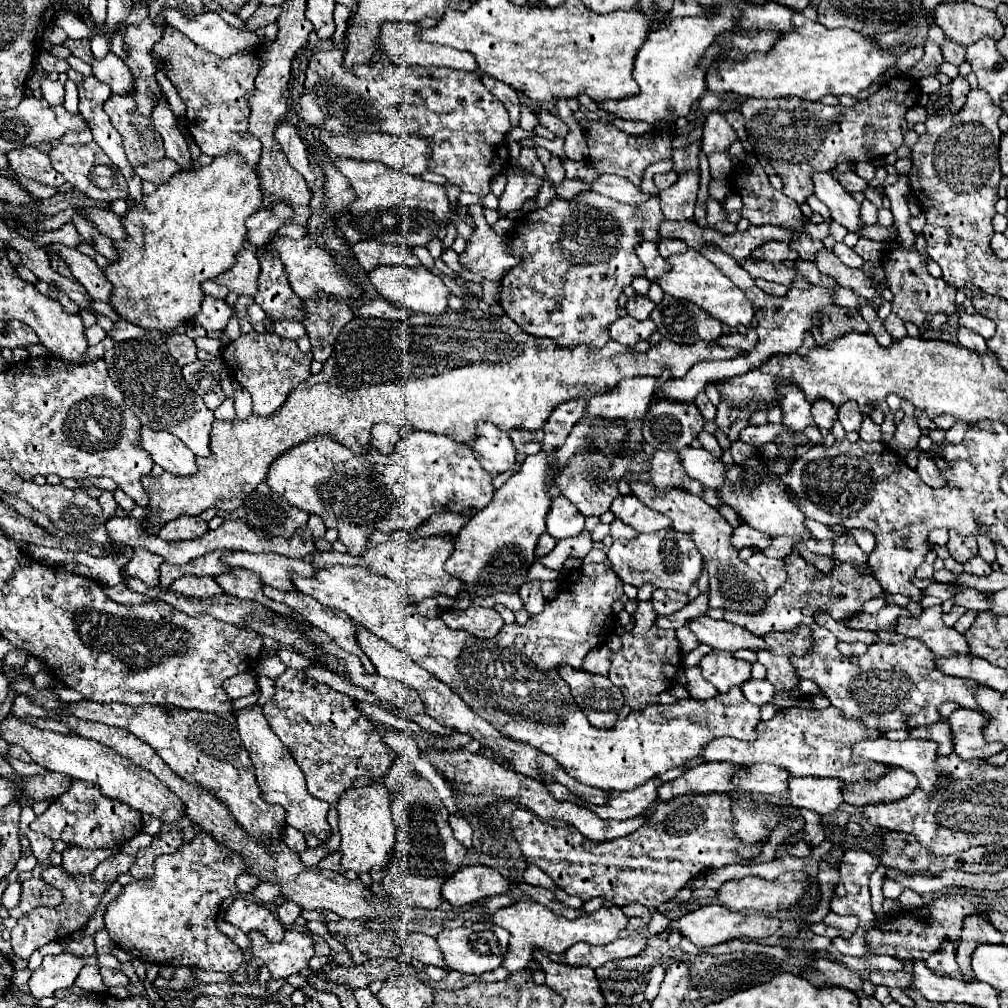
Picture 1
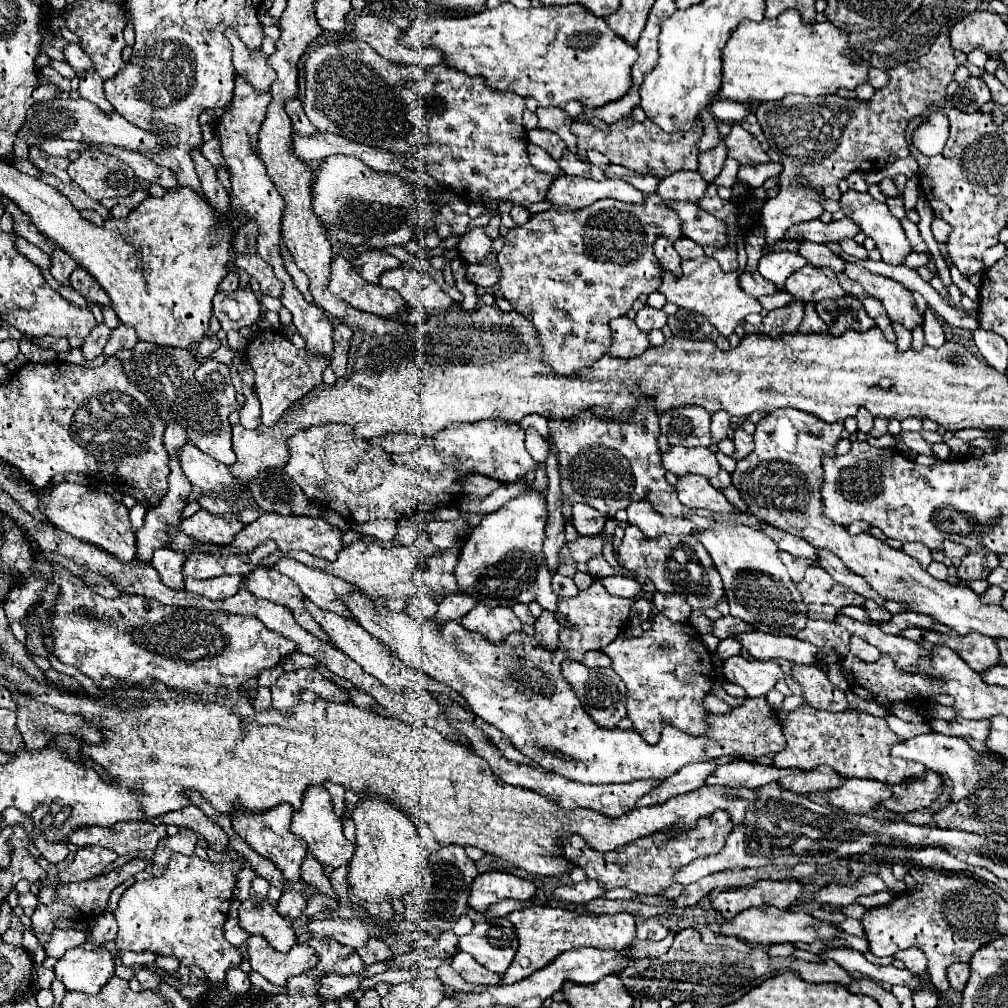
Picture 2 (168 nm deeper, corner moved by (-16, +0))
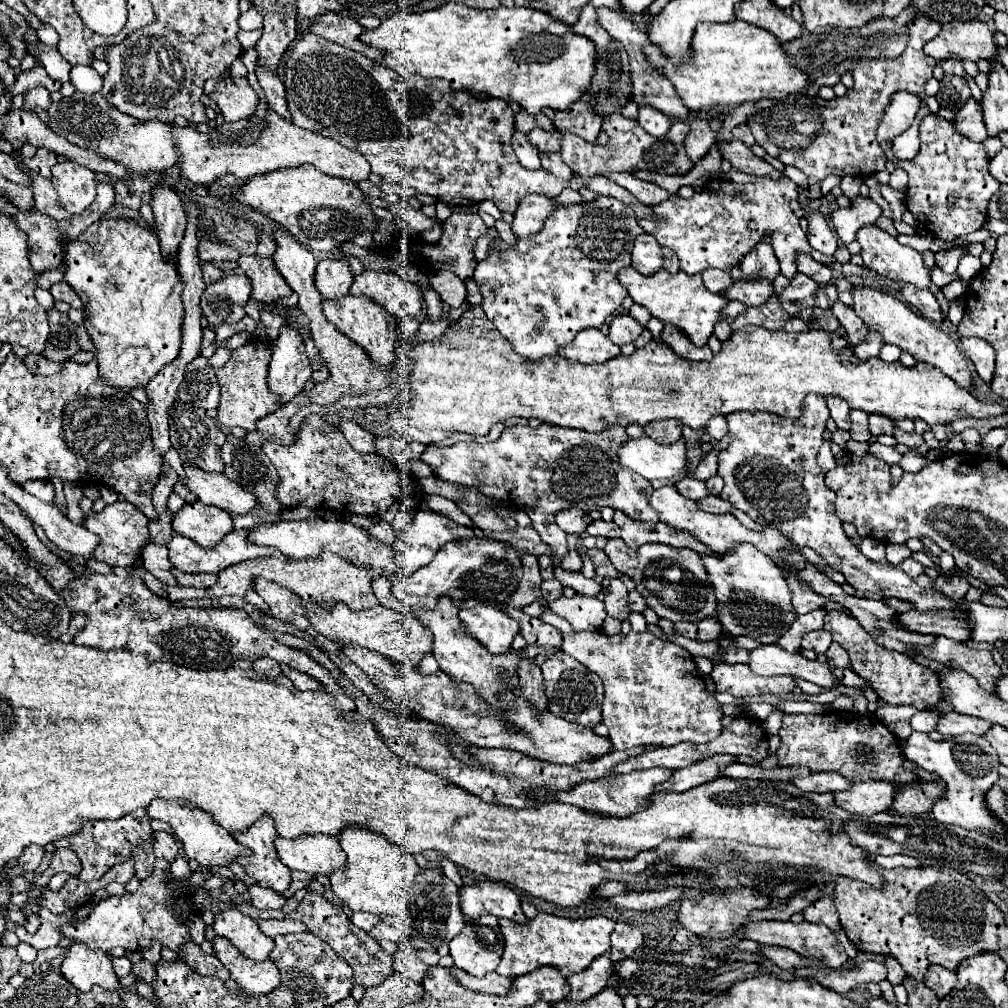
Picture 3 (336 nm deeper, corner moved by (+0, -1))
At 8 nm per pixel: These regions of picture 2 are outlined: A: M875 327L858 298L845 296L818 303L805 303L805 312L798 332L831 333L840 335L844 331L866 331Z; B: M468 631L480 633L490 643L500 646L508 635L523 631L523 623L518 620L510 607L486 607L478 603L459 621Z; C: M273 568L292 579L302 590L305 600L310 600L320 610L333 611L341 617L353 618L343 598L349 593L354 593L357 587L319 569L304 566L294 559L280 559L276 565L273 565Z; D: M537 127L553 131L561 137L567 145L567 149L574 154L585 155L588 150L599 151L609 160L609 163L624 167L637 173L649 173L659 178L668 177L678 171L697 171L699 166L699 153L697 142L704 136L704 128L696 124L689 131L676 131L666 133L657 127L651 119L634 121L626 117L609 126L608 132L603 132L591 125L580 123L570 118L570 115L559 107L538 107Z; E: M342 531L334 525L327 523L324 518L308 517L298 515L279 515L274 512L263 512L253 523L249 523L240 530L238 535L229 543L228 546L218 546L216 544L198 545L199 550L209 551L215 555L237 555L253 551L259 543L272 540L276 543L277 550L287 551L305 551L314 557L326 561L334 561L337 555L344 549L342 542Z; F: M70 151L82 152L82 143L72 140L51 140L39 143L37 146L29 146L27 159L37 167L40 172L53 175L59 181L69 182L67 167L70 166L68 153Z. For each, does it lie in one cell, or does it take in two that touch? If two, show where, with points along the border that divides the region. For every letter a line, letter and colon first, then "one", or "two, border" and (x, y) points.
A: two, border (815, 304), (816, 314), (829, 331)
B: one
C: one
D: two, border (573, 120), (570, 130), (575, 136), (575, 149), (577, 153)
E: one
F: two, border (36, 146), (50, 155), (66, 156)

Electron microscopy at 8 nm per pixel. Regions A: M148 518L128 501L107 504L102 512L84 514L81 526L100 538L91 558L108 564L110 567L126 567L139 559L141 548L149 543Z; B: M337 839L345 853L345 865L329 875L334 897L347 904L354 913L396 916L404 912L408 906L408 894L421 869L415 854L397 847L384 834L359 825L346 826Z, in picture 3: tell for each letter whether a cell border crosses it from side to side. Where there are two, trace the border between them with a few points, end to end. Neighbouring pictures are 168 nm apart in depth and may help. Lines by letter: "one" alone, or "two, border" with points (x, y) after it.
A: one
B: one

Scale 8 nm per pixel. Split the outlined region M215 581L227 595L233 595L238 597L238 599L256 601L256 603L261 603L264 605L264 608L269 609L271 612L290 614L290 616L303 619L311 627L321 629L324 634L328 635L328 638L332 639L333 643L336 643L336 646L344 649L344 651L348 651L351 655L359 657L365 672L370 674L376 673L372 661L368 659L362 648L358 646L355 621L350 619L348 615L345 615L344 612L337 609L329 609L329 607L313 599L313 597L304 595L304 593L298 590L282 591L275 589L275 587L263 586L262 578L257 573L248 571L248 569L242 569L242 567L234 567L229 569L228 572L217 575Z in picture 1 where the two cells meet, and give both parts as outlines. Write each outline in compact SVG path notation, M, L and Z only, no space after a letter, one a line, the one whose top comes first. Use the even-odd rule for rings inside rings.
M242 567L231 568L228 572L217 575L215 581L227 595L233 595L238 599L256 601L271 612L290 614L290 616L301 619L300 614L292 612L286 604L273 601L264 595L262 578L257 573L248 571L248 569L242 569Z
M262 586L264 595L273 601L286 604L292 612L299 613L301 619L311 627L317 627L332 639L336 646L360 658L365 672L376 673L374 665L368 656L358 646L356 640L355 621L337 609L329 609L313 597L304 595L301 591L282 591L275 587Z

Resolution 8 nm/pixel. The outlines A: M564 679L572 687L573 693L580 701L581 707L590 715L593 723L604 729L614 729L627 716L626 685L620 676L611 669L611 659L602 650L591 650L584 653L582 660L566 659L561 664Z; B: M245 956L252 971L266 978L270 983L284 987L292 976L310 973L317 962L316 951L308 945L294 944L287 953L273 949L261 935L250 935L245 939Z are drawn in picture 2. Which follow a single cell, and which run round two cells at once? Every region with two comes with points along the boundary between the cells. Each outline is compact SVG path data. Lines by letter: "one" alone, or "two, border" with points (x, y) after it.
A: two, border (579, 661), (588, 667), (610, 667)
B: one

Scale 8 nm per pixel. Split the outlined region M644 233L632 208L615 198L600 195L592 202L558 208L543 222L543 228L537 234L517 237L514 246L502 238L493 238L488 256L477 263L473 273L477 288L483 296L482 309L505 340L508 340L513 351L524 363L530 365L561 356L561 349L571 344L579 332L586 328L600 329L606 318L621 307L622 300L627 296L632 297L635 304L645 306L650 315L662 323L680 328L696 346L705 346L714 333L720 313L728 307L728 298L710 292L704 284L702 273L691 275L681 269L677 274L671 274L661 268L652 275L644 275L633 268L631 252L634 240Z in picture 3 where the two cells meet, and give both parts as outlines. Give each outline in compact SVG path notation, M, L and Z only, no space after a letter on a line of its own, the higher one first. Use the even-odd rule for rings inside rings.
M600 195L592 202L558 208L543 222L543 228L537 234L517 237L514 246L502 238L493 238L488 256L477 263L473 273L483 296L482 309L524 363L533 365L561 356L561 349L571 344L579 332L586 328L600 329L606 318L629 296L619 280L619 272L632 264L634 240L644 233L632 208L615 198Z
M630 265L619 272L619 280L635 304L645 306L650 315L662 323L680 328L696 346L706 345L708 338L714 333L720 313L729 303L724 295L714 294L706 288L702 273L691 275L681 269L677 274L671 274L665 268L661 268L652 275L644 275Z

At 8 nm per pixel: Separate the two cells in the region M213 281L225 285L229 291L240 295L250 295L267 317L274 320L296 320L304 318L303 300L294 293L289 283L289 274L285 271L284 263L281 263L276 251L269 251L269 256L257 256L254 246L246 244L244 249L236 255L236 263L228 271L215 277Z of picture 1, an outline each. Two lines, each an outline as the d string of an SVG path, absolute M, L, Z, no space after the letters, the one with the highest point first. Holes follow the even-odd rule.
M246 244L236 255L236 263L213 281L225 285L229 291L240 295L257 294L257 282L261 271L260 260L252 244Z
M276 251L269 256L258 257L261 271L257 282L257 294L254 300L267 317L274 320L296 320L304 318L303 300L294 293L289 283L289 274L285 271Z

